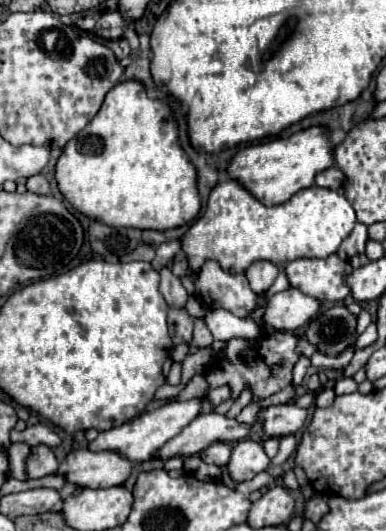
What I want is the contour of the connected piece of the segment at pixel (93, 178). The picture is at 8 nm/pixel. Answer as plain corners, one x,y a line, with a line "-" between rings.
137,80
119,82
107,92
97,116
65,144
55,166
57,188
65,200
87,218
109,224
113,228
163,232
189,224
201,210
195,178
197,172
179,146
179,130
171,108
161,100
151,100
145,94
143,84

